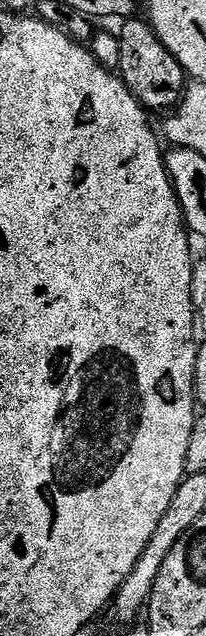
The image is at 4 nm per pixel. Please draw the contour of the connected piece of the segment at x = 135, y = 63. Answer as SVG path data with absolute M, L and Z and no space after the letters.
M130 17L120 24L119 50L121 66L119 74L121 79L131 89L131 93L141 102L141 106L150 113L165 111L169 113L182 101L187 88L187 76L184 69L175 61L175 57L159 41L153 28L141 17Z

